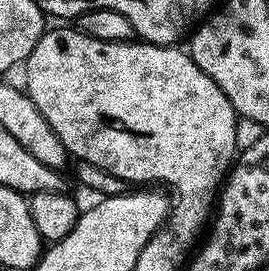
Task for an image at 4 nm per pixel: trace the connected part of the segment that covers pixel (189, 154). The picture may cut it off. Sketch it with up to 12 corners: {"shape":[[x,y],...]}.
{"shape":[[49,28],[23,89],[74,159],[174,186],[190,228],[238,157],[184,49]]}

